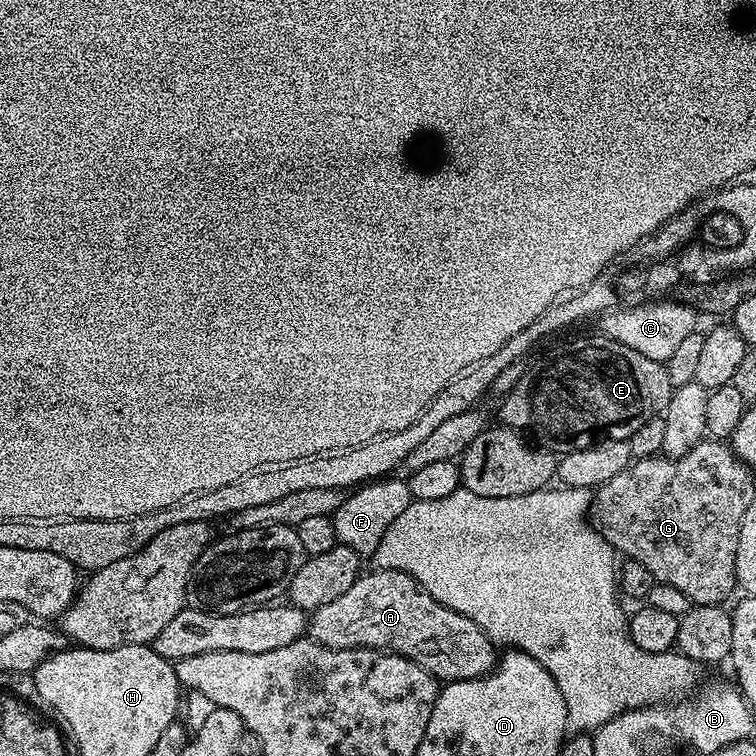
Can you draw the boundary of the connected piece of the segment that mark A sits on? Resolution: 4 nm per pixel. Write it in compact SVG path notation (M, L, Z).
M376 568L361 574L346 594L311 613L306 632L331 648L379 648L413 660L441 682L486 676L498 663L498 652L479 626L434 598L410 574Z

